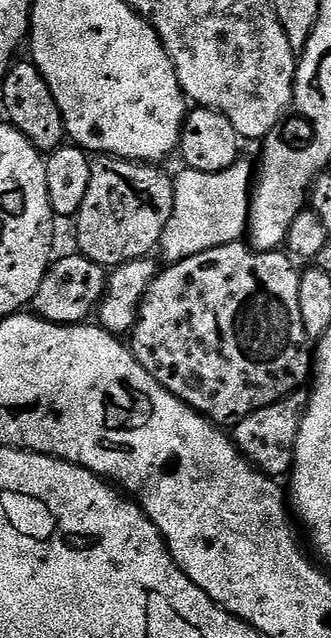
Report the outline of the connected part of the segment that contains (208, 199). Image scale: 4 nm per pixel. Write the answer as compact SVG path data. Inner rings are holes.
M244 162L218 172L185 168L181 173L176 173L173 181L175 206L161 235L160 255L165 255L169 264L177 264L183 258L203 254L203 250L238 243L249 226L249 197L254 176L254 165Z

